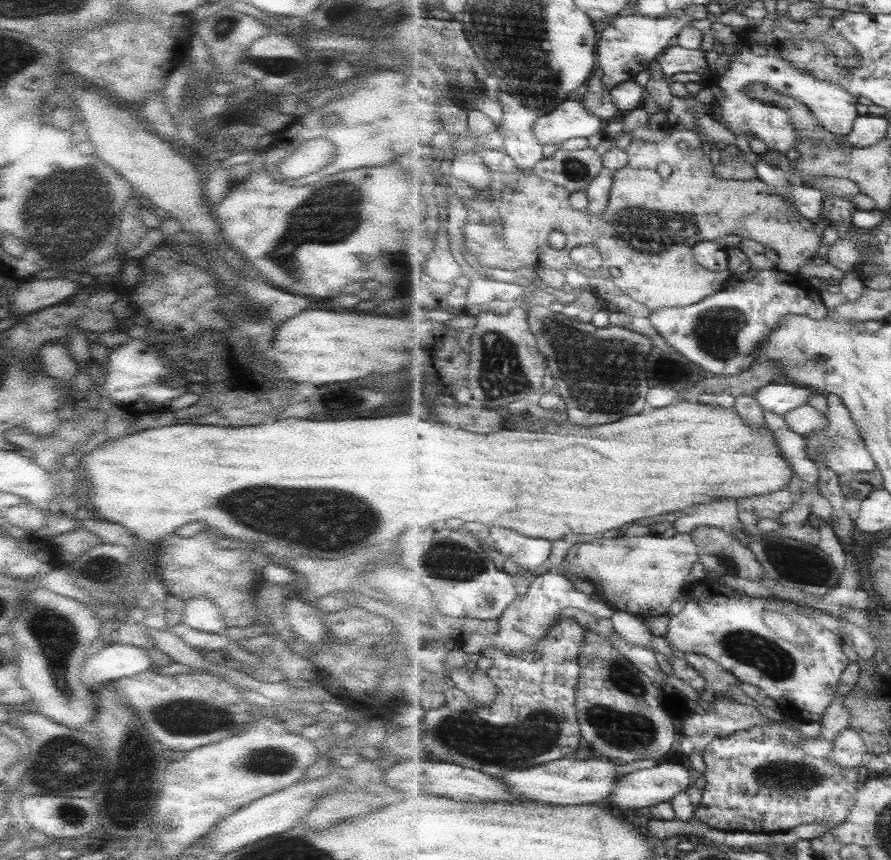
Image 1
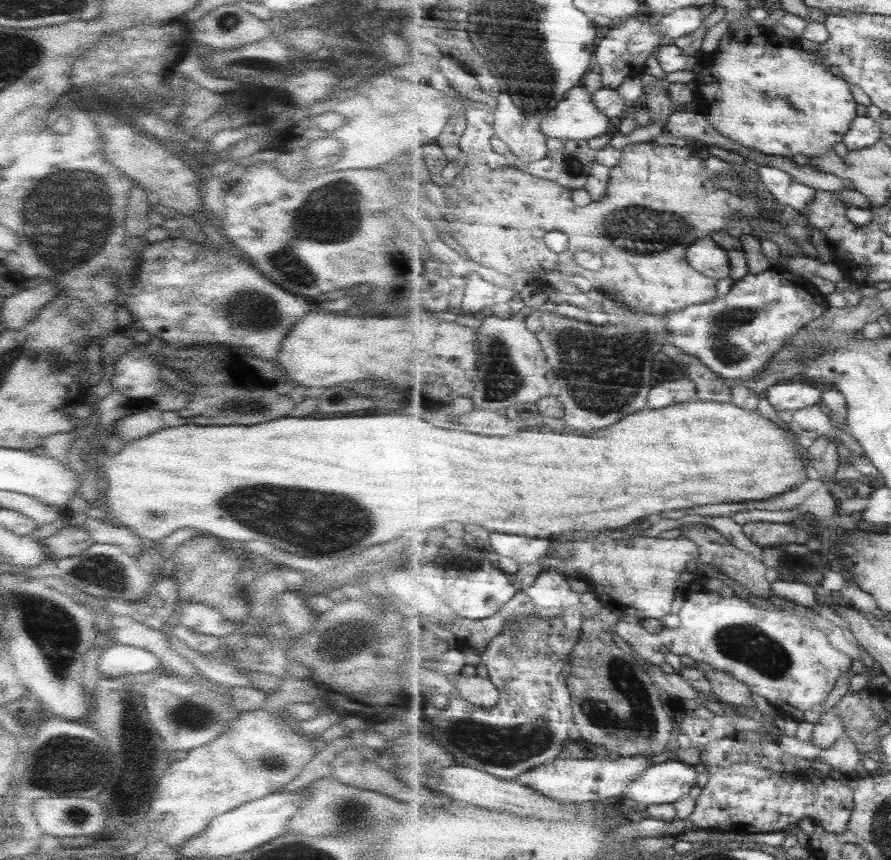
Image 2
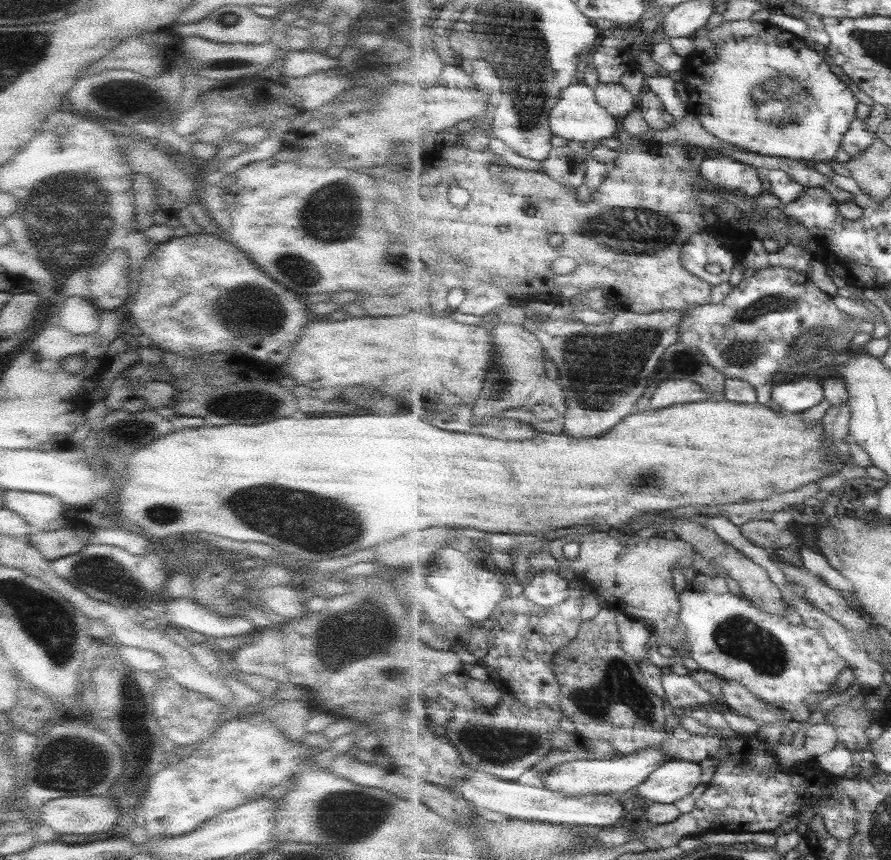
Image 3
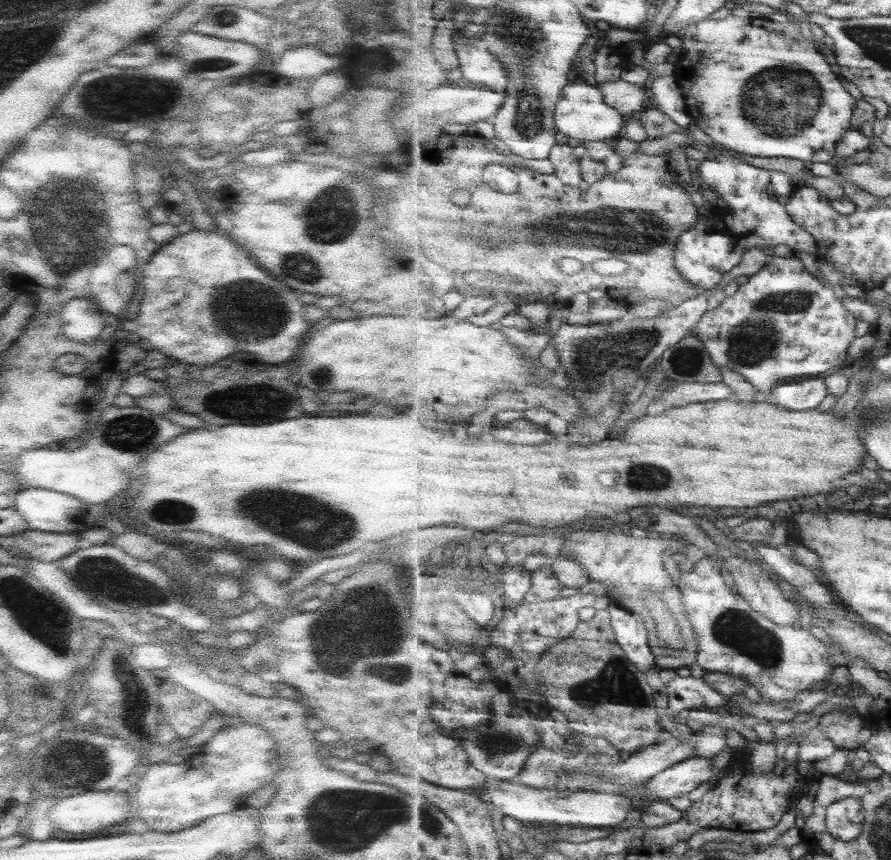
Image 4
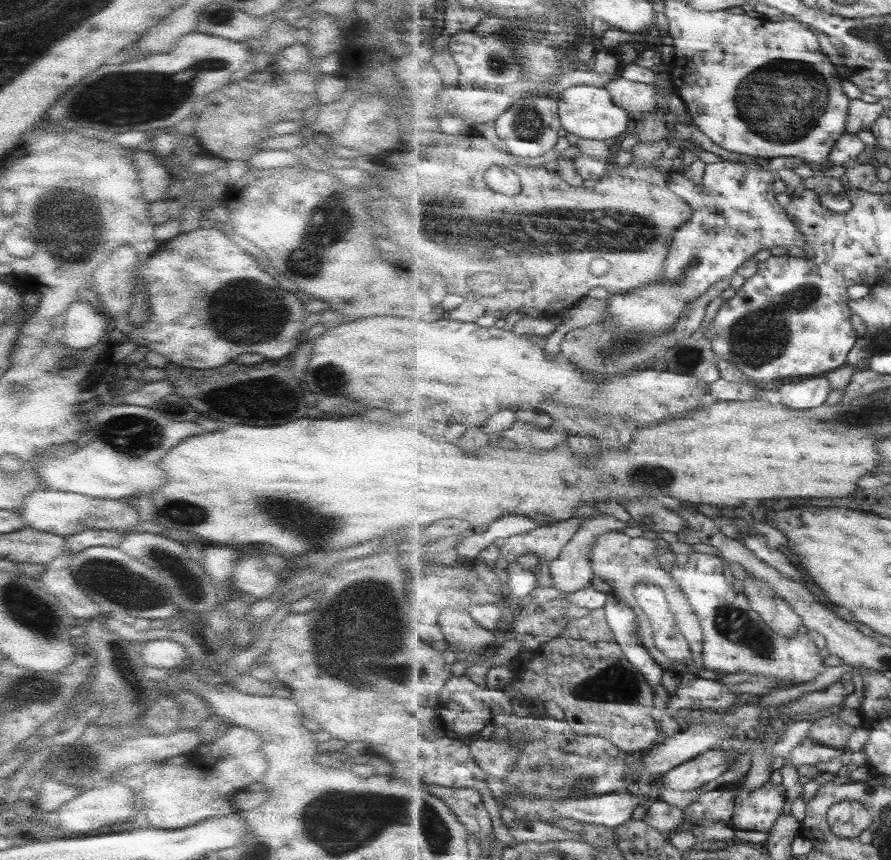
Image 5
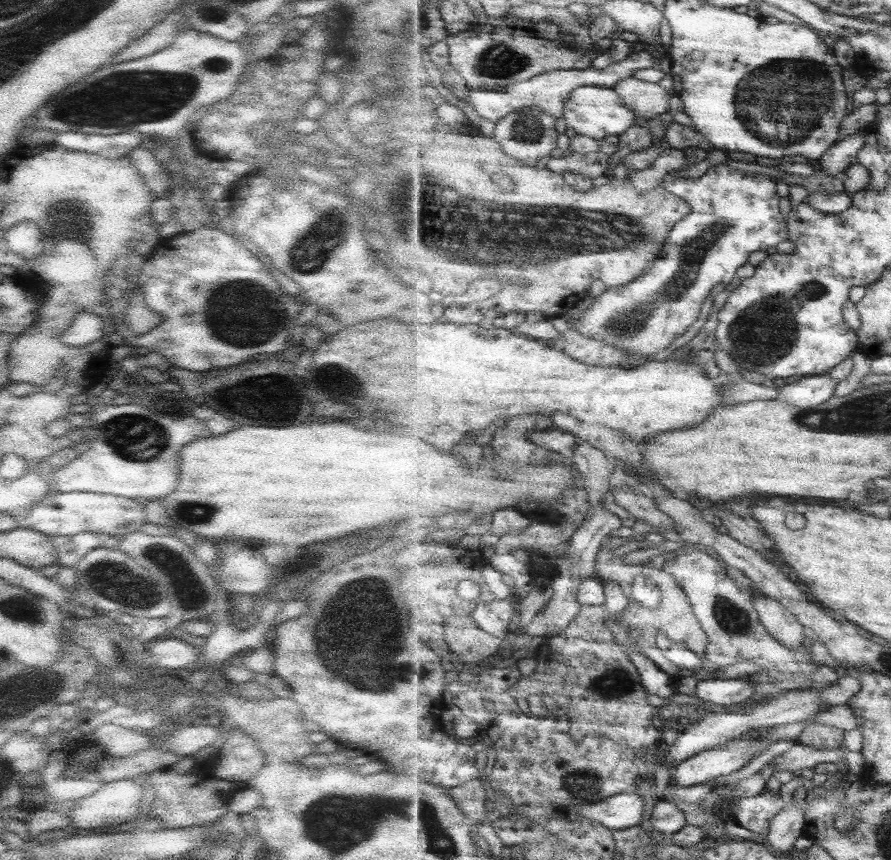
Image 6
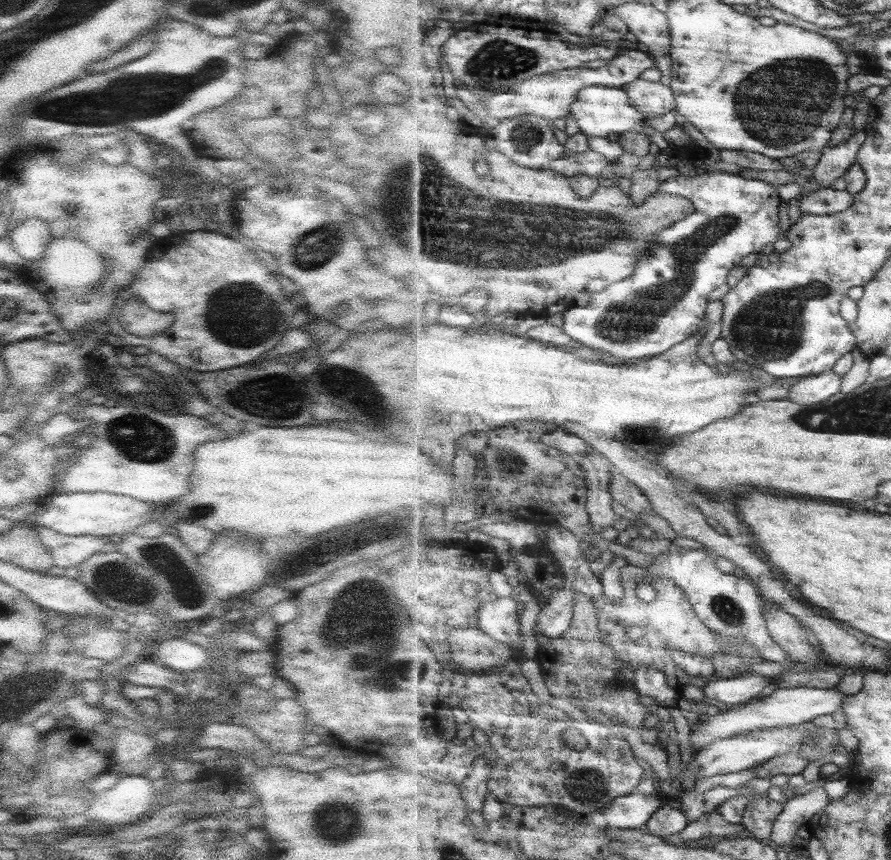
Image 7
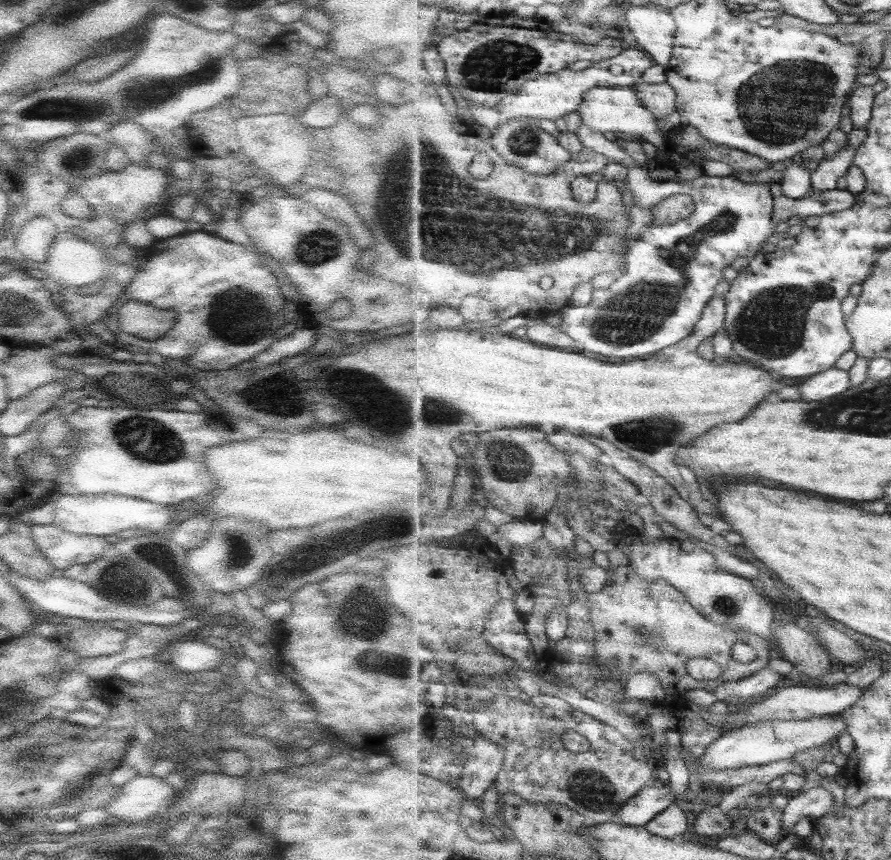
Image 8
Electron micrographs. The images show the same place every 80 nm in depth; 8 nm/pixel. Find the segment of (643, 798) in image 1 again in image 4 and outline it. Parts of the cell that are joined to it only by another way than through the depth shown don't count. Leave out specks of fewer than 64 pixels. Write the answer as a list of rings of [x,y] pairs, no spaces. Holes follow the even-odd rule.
[[[695,757],[675,764],[650,778],[645,785],[645,792],[653,793],[659,800],[668,802],[669,798],[674,796],[689,794],[715,774],[711,759]]]

